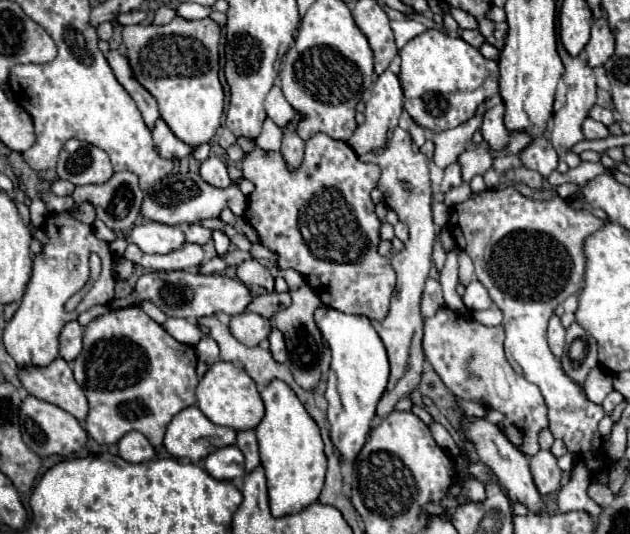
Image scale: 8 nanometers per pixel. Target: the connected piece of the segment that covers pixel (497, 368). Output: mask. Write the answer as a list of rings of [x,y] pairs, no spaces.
[[[441,307],[433,317],[425,319],[423,349],[427,361],[439,373],[453,397],[481,403],[487,409],[497,409],[505,415],[499,423],[505,437],[525,455],[539,451],[539,431],[547,429],[547,407],[537,385],[517,375],[507,363],[503,353],[505,331],[501,325],[485,327],[473,319],[455,315],[451,309]]]

